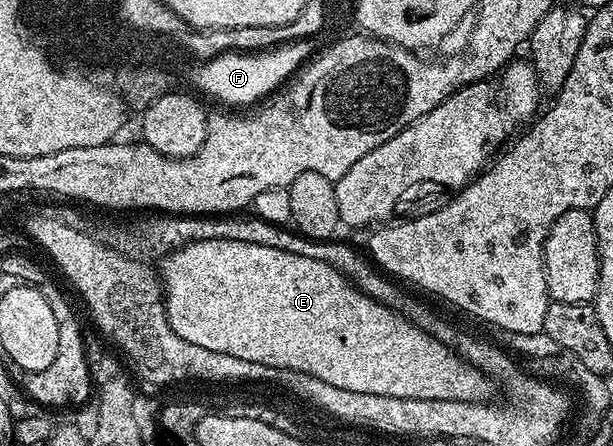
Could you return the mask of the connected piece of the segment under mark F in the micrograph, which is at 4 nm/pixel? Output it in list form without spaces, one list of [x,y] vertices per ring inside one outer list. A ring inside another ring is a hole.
[[[308,37],[305,40],[292,40],[289,43],[279,44],[278,47],[264,52],[227,52],[224,55],[214,57],[214,59],[195,63],[195,67],[188,74],[188,80],[196,89],[216,100],[226,103],[224,104],[226,106],[232,108],[252,106],[263,101],[266,97],[275,93],[282,85],[285,85],[289,81],[289,78],[295,75],[316,54],[317,50],[318,47],[315,39]]]

